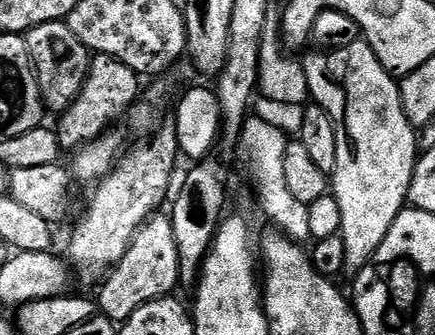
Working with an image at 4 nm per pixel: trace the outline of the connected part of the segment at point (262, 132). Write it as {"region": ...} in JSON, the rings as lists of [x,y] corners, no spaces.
{"region":[[[256,115],[248,116],[242,125],[239,147],[242,148],[247,159],[247,165],[251,173],[251,179],[257,193],[257,201],[266,217],[276,226],[280,234],[288,239],[303,245],[311,236],[311,224],[309,222],[309,205],[303,203],[290,193],[286,188],[285,180],[285,149],[289,142],[287,134],[274,125],[263,121]]]}

